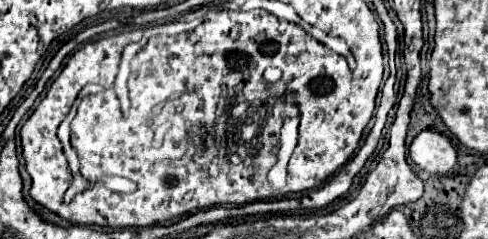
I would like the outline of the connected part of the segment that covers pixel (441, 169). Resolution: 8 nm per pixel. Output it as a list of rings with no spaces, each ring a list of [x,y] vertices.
[[[420,131],[410,143],[410,159],[432,175],[444,175],[456,165],[456,149],[438,131]]]

